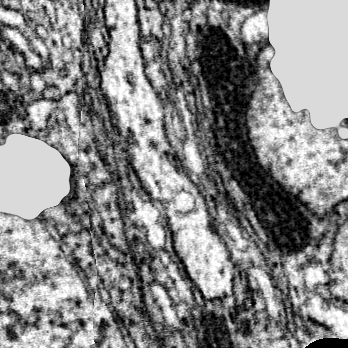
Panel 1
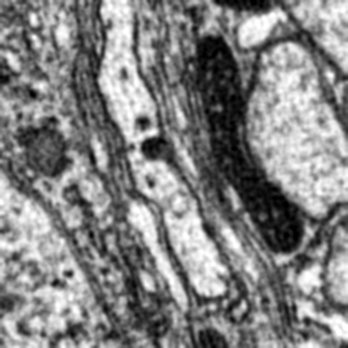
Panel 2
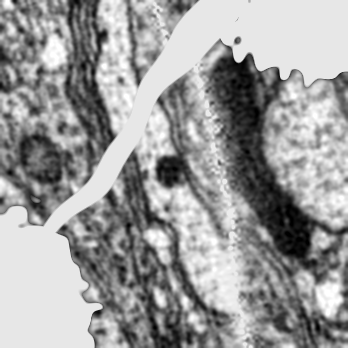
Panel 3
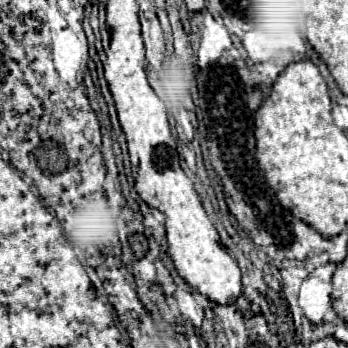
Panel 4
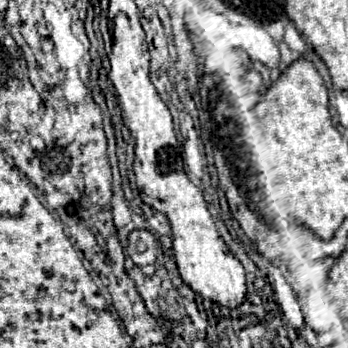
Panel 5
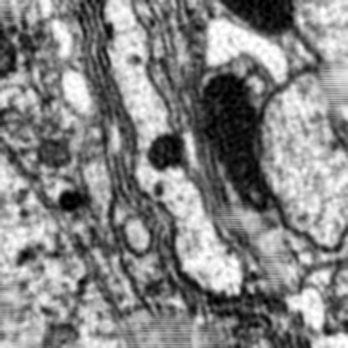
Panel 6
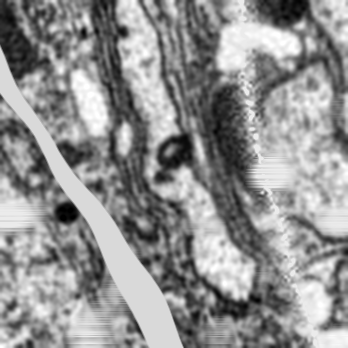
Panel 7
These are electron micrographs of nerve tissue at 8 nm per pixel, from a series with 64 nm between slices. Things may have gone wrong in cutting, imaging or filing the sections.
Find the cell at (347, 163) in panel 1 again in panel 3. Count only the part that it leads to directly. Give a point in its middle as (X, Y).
(317, 158)

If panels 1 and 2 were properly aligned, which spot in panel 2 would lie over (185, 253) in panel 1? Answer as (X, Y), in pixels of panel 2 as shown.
(180, 254)

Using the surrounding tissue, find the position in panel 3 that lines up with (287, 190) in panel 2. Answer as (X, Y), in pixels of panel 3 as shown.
(300, 200)

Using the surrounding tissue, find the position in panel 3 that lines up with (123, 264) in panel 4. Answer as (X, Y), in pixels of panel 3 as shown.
(136, 279)

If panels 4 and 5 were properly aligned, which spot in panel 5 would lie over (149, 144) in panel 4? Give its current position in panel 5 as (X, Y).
(152, 150)

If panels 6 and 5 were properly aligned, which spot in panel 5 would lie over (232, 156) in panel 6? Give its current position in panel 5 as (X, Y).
(236, 161)

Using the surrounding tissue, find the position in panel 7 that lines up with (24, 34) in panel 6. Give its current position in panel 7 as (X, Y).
(36, 35)

